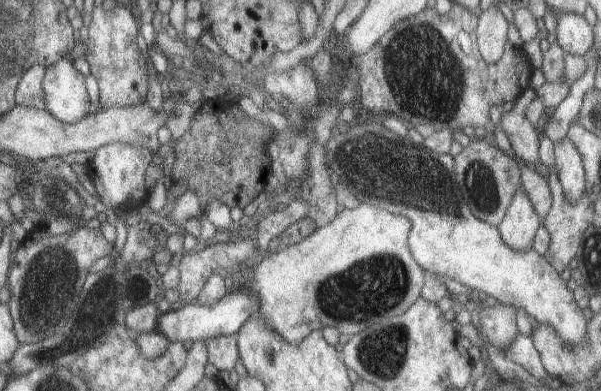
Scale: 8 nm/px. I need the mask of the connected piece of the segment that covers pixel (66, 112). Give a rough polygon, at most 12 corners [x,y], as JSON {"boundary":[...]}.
{"boundary":[[71,55],[49,67],[47,111],[69,125],[91,97]]}

